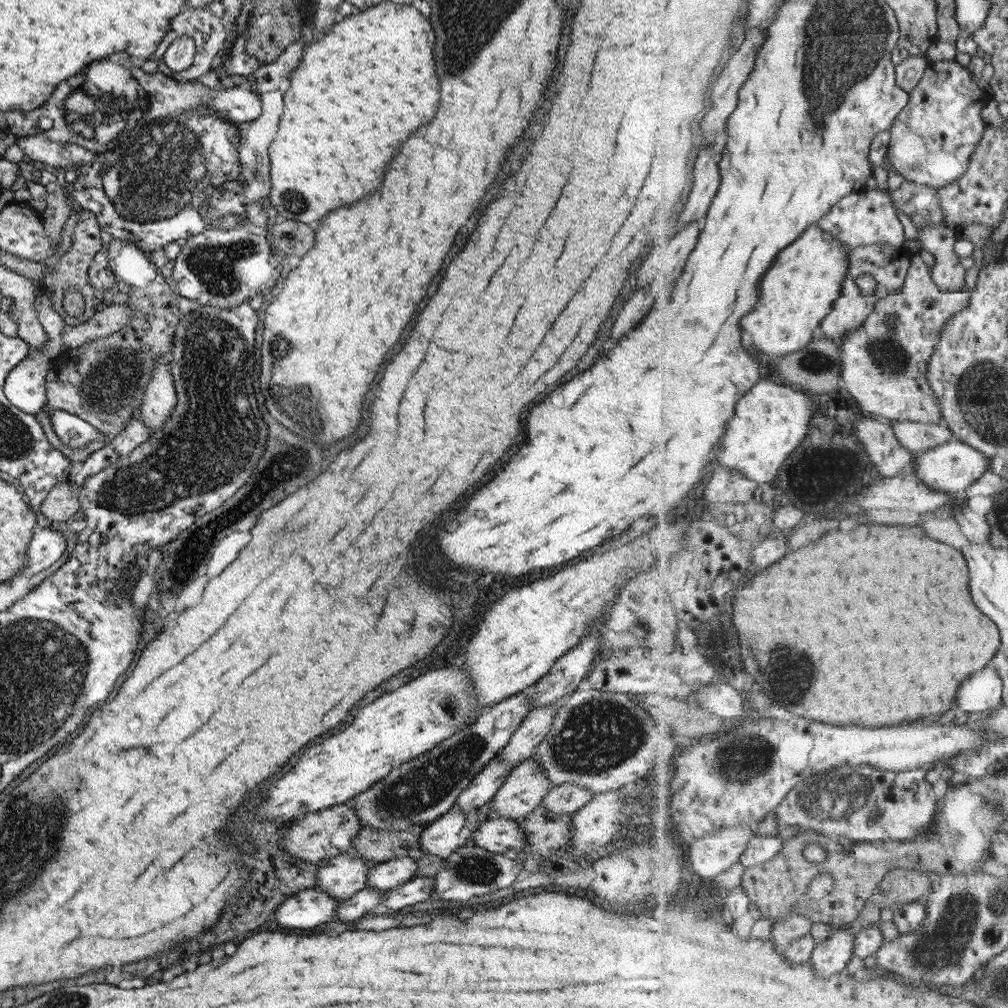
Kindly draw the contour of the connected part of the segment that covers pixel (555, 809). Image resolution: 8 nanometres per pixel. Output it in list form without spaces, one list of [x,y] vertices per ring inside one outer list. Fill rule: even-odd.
[[[561,783],[549,788],[539,805],[545,807],[550,817],[559,815],[571,816],[581,808],[591,797],[592,792],[585,787],[573,783]]]

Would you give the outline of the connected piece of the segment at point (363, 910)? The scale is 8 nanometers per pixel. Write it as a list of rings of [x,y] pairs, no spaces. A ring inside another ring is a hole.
[[[363,887],[353,896],[340,901],[335,913],[333,913],[332,920],[347,923],[355,918],[364,918],[374,913],[386,893],[387,891],[378,891],[373,887]]]

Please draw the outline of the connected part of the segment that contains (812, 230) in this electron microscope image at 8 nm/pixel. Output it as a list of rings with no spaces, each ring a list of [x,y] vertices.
[[[817,225],[809,227],[808,230],[806,230],[804,234],[796,240],[796,242],[781,251],[780,256],[776,259],[776,262],[772,265],[768,272],[766,272],[765,277],[761,279],[761,285],[759,285],[760,302],[756,304],[753,312],[750,312],[745,317],[745,320],[741,321],[741,326],[745,328],[745,332],[749,332],[749,334],[753,336],[753,344],[755,344],[757,348],[761,348],[763,352],[767,352],[767,354],[788,354],[809,346],[809,344],[815,340],[815,334],[813,334],[813,332],[815,332],[817,328],[820,328],[822,322],[825,320],[825,317],[831,314],[834,304],[836,304],[837,300],[841,298],[841,294],[843,294],[843,283],[845,283],[847,275],[850,274],[850,251],[851,248],[849,251],[845,250],[845,248],[843,248],[843,242],[837,240],[832,234],[825,232]]]

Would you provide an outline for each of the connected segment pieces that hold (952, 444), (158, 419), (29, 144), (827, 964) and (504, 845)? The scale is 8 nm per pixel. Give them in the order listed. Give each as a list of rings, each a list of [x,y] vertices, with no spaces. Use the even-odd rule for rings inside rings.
[[[953,438],[937,448],[932,448],[923,454],[917,454],[913,470],[918,478],[932,489],[963,495],[964,490],[967,490],[990,470],[990,464],[992,462],[985,453],[973,448],[970,444]]]
[[[159,360],[153,366],[153,372],[151,372],[151,378],[145,387],[139,408],[141,423],[145,425],[149,434],[162,427],[165,419],[171,414],[175,402],[175,390],[173,390],[171,374],[167,372],[165,362]]]
[[[39,134],[18,138],[16,145],[25,159],[35,160],[53,168],[68,169],[85,164],[90,166],[97,160],[96,154],[82,146],[57,144]]]
[[[834,929],[832,934],[814,948],[809,963],[813,963],[818,975],[830,977],[846,970],[855,955],[856,934]]]
[[[497,816],[480,822],[469,844],[504,854],[518,853],[526,848],[524,830],[520,827],[519,821]]]

